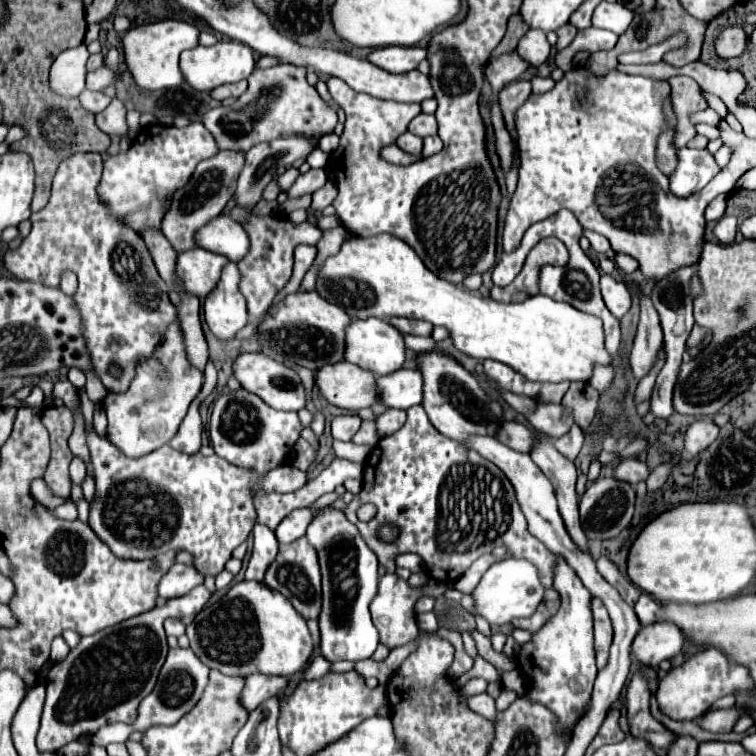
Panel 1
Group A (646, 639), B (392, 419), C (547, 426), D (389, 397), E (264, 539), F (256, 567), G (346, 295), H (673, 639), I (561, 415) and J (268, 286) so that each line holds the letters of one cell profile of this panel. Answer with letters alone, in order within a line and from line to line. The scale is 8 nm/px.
A H
B
C I
D
E F
G
J

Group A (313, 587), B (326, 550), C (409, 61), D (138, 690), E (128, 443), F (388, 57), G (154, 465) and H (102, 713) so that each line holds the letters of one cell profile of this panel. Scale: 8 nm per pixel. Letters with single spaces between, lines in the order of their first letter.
A
B
C F
D H
E
G

